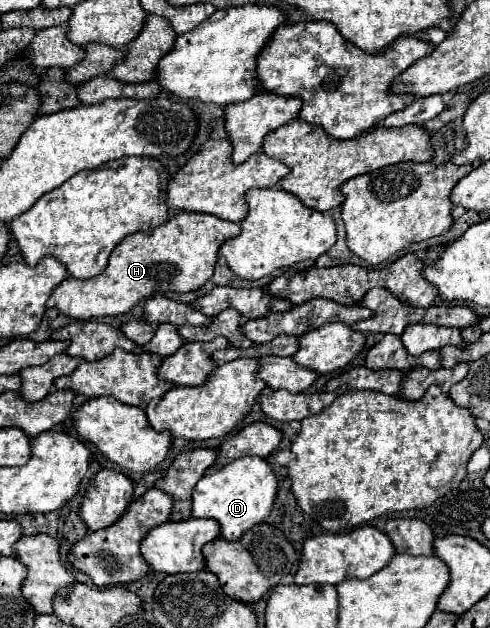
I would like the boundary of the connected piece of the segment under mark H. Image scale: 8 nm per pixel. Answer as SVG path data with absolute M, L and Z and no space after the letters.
M178 211L168 223L138 231L118 243L102 275L92 279L68 277L62 281L54 289L52 301L64 315L88 321L92 317L128 313L138 301L150 299L158 293L196 291L212 277L220 245L236 235L240 235L238 223L218 219L210 213Z

